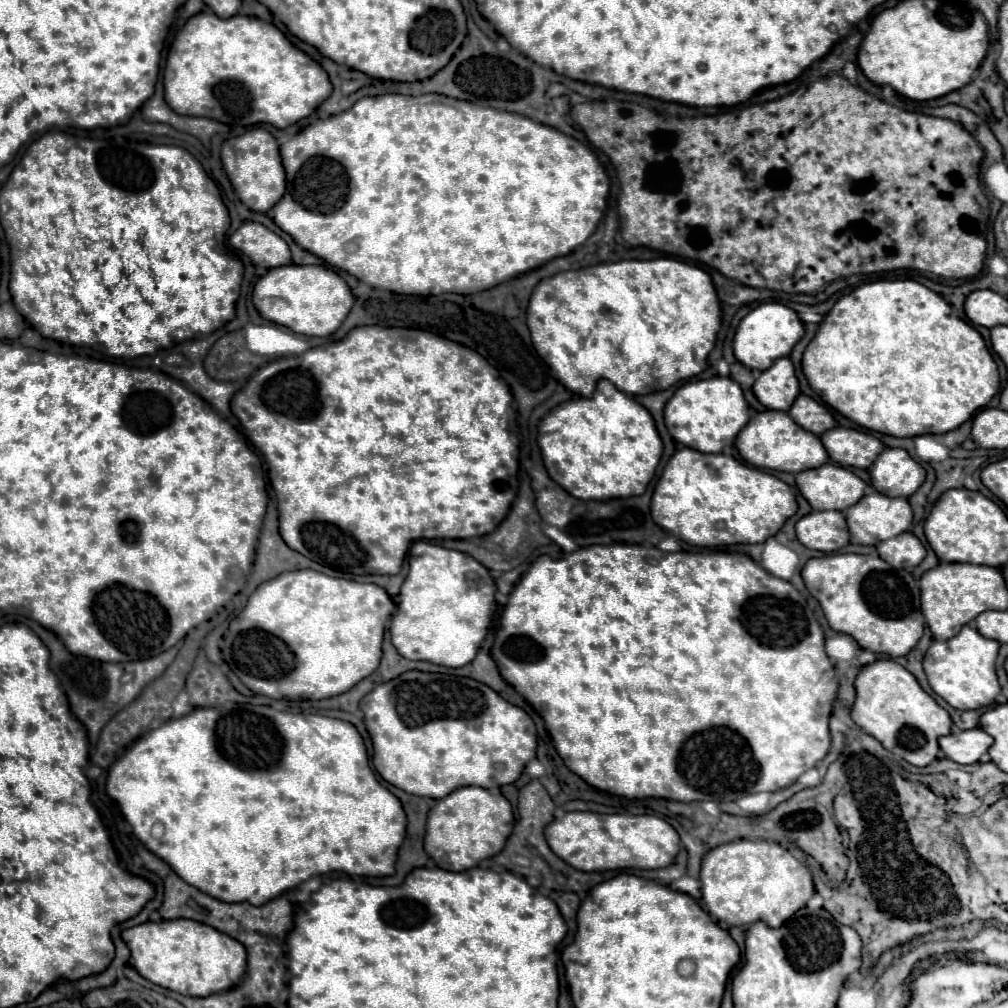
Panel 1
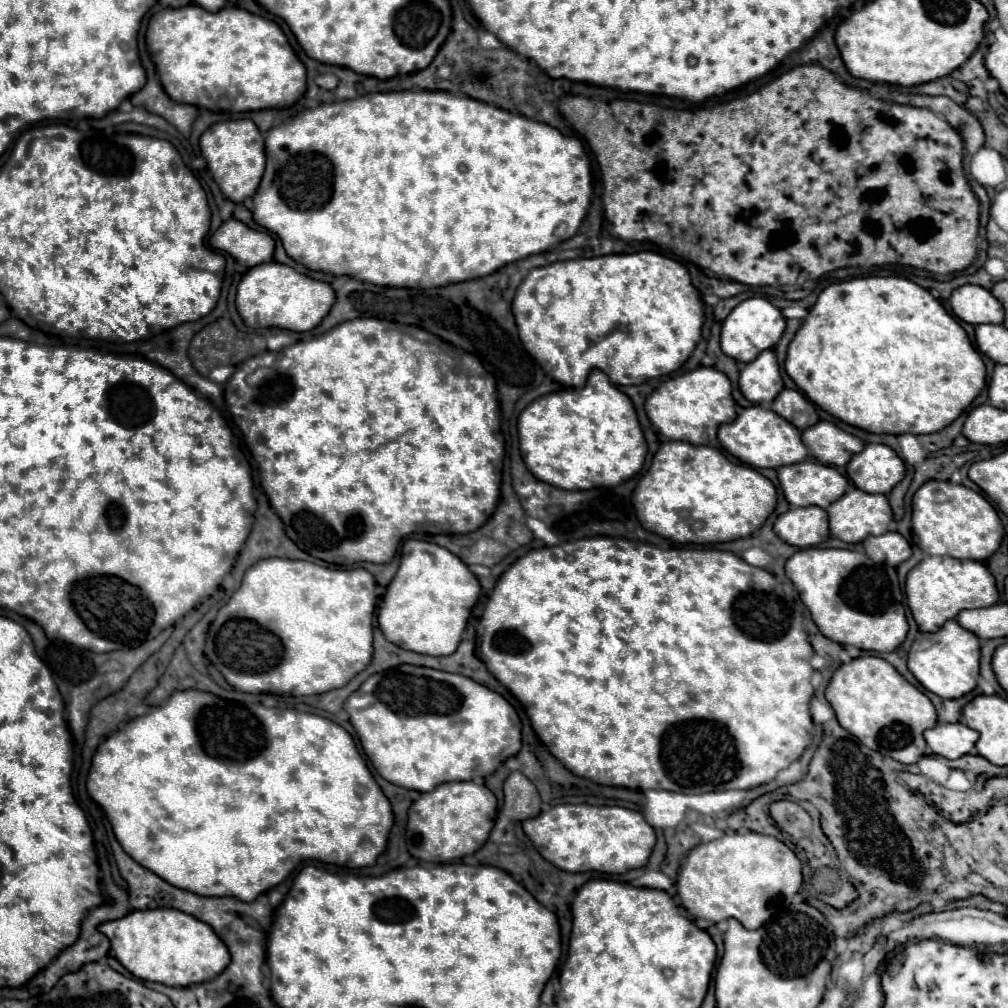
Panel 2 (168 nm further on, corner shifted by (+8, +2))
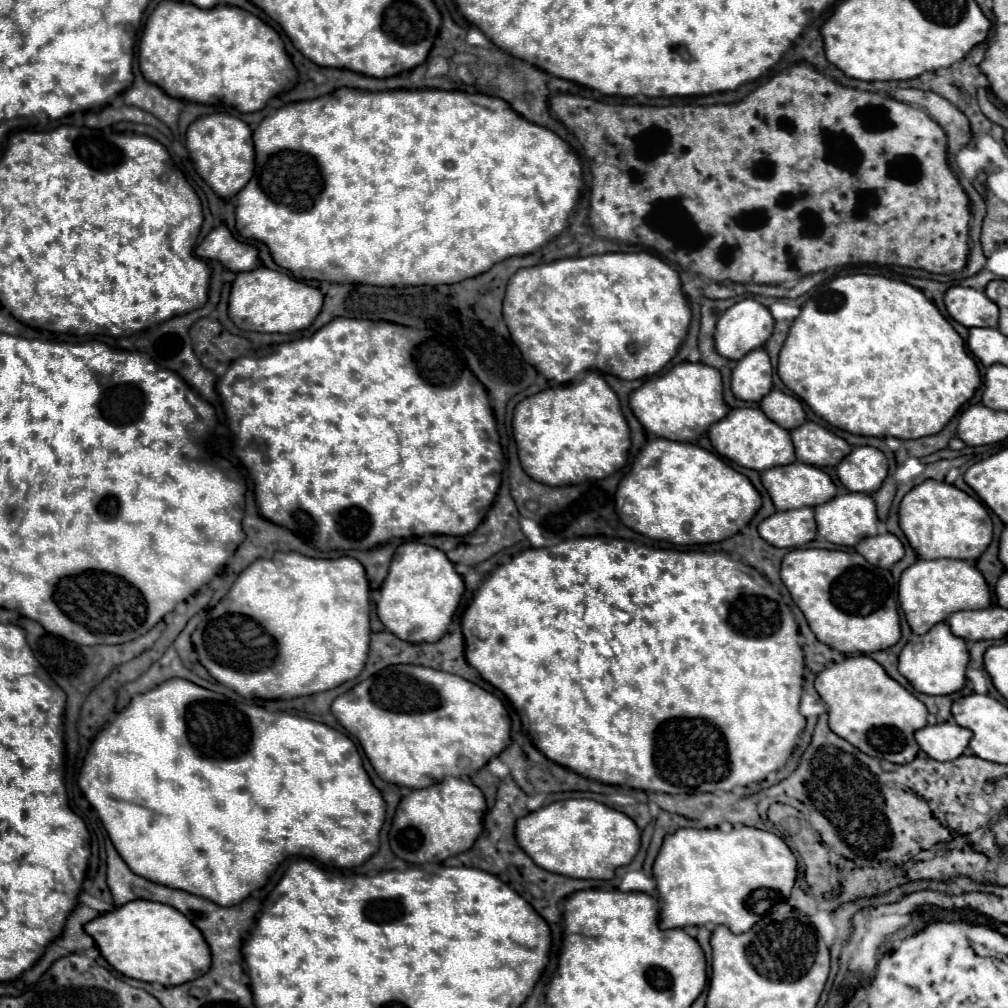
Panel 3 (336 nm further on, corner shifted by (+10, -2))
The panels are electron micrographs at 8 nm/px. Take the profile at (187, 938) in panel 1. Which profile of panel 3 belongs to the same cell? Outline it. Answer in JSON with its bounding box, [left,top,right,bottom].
[84,900,212,986]

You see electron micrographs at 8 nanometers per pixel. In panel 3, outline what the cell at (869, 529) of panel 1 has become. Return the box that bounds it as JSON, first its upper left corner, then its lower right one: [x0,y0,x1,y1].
[814,494,876,546]

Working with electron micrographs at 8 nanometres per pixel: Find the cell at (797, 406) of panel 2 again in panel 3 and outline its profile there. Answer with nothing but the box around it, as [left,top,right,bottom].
[760,390,806,430]

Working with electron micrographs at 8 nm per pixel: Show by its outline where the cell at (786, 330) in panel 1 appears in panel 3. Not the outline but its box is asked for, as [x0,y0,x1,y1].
[714,298,774,360]

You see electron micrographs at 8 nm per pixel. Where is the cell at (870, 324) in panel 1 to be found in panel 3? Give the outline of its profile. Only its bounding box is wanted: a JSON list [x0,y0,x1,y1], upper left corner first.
[778,274,980,439]

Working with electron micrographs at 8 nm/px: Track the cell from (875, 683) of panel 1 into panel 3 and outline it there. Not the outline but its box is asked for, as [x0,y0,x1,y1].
[814,654,928,764]

